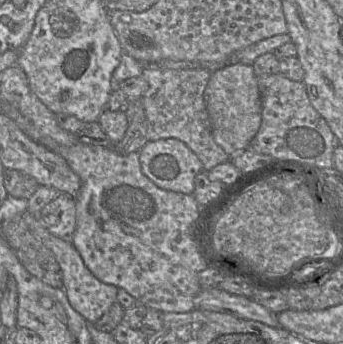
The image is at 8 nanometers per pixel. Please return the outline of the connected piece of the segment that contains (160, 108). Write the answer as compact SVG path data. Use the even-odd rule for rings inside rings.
M145 65L142 77L148 82L148 89L140 99L147 120L147 141L168 138L182 141L199 158L206 172L230 160L230 156L213 138L205 105L204 91L211 73L205 68L169 69Z

